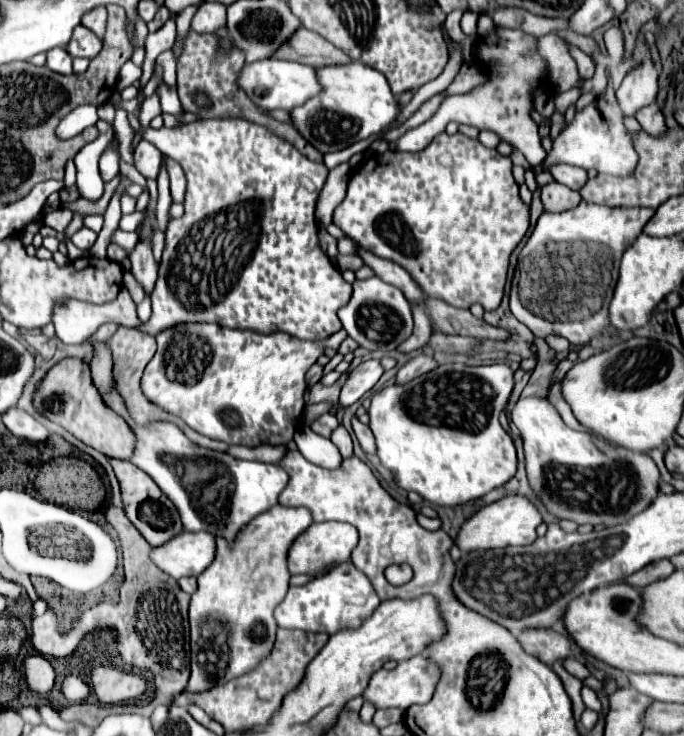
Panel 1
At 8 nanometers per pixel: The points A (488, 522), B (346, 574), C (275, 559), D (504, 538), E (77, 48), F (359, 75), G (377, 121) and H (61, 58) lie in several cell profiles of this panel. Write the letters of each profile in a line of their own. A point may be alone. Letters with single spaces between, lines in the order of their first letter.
A D
B
C
E
F G
H

